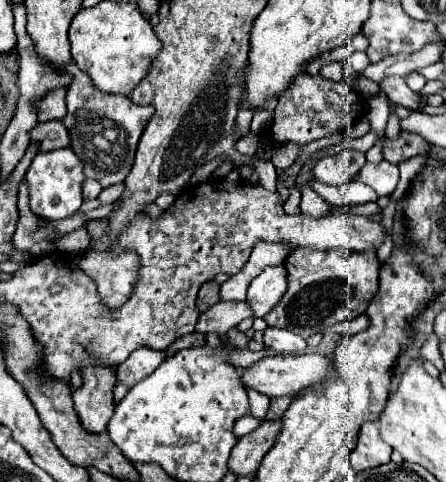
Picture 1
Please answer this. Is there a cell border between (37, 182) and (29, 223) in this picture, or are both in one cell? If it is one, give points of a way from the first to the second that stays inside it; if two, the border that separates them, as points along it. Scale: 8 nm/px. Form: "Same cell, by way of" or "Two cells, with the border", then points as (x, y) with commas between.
Two cells, with the border (25, 180), (28, 184), (30, 211), (43, 220), (65, 219), (80, 210)

